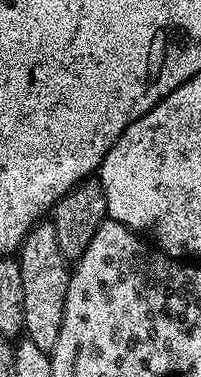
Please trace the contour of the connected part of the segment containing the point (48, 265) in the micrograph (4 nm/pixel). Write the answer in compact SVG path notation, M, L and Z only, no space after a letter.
M40 220L23 238L23 244L17 251L17 261L21 268L21 288L25 288L25 320L23 329L26 341L37 344L37 348L50 352L57 344L57 336L61 336L61 320L65 316L65 296L67 285L71 279L69 259L61 256L61 248L57 248L57 232L49 220Z

